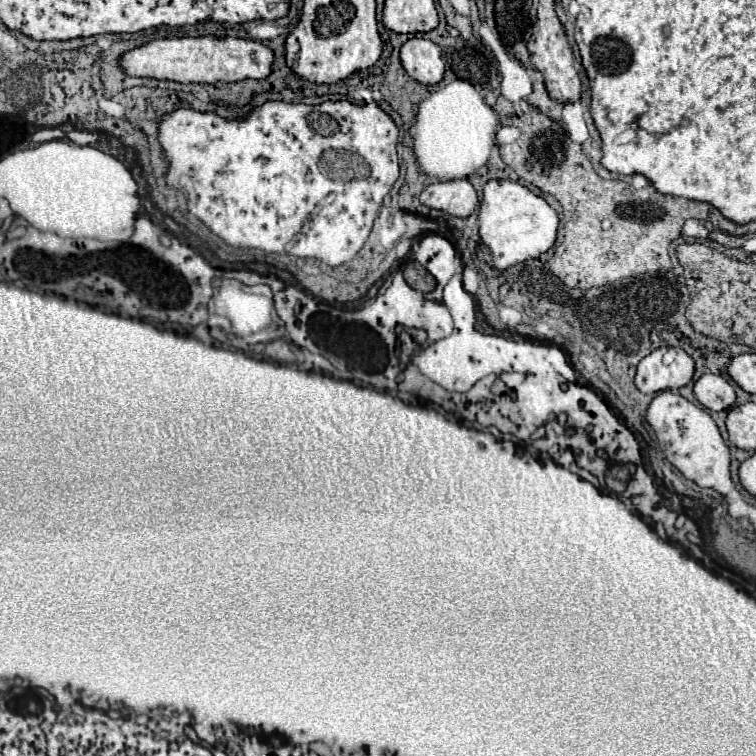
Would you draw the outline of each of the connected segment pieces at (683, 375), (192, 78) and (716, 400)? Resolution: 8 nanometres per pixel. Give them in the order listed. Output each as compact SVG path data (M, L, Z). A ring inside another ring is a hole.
M661 346L639 362L635 386L643 394L677 390L691 382L693 372L695 362L693 358L689 358L689 354L685 354L685 350Z
M157 38L139 48L127 50L119 58L119 66L129 76L143 76L155 80L173 80L173 82L199 82L199 84L215 84L215 82L237 82L245 78L267 78L271 74L273 50L255 40L241 38Z
M703 374L693 388L695 398L711 412L727 410L735 402L735 392L731 384L719 374Z

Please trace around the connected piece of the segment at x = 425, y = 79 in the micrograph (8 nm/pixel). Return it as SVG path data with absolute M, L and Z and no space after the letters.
M411 38L401 46L401 64L405 72L427 86L441 82L443 78L443 50L425 38Z

